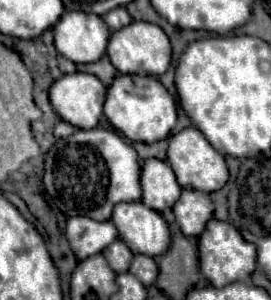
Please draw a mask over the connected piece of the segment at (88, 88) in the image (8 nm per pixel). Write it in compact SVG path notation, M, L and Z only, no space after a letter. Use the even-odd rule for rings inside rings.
M72 73L62 75L50 87L50 103L54 111L78 129L92 129L98 125L106 87L96 75Z

